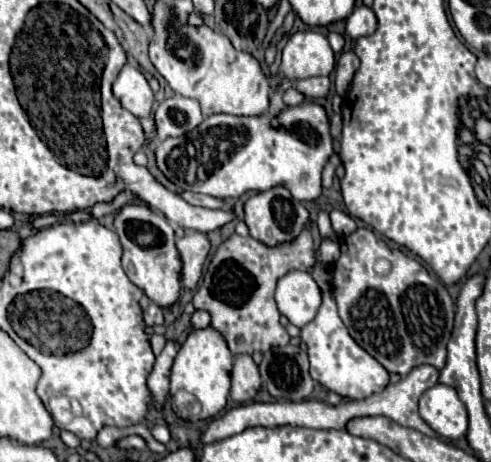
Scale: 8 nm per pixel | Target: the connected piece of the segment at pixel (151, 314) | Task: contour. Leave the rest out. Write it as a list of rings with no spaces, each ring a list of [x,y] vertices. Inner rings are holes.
[[[150,304],[150,306],[144,310],[144,322],[146,322],[148,326],[164,324],[164,314],[162,314],[162,310],[160,310],[156,304]]]

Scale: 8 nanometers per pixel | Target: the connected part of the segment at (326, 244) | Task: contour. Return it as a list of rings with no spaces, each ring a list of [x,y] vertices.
[[[322,240],[322,246],[320,246],[320,258],[322,258],[326,264],[332,264],[338,256],[340,256],[338,244],[336,244],[336,242],[330,242],[330,240]]]

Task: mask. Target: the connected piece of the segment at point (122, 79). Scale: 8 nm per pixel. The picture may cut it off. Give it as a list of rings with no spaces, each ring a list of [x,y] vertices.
[[[126,64],[116,78],[112,92],[122,102],[122,106],[130,110],[134,116],[146,118],[152,114],[154,92],[138,68]]]

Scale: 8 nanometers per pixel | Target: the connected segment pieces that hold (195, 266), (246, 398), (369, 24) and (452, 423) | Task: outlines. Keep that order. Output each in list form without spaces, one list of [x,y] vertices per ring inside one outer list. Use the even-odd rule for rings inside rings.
[[[188,232],[176,242],[182,256],[182,282],[186,288],[194,288],[202,276],[202,266],[210,252],[210,240],[202,232]]]
[[[236,356],[234,368],[232,368],[232,388],[230,398],[236,404],[250,402],[260,390],[260,372],[254,364],[252,356]]]
[[[366,6],[356,8],[346,20],[346,34],[354,40],[362,36],[370,36],[374,30],[376,30],[376,16]]]
[[[446,384],[428,388],[420,398],[422,420],[442,438],[458,442],[468,432],[468,414],[456,390]]]

